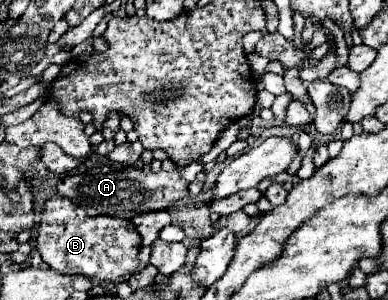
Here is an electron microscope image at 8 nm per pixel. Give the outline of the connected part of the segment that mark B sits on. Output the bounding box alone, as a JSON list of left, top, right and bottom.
[35,196,141,282]

